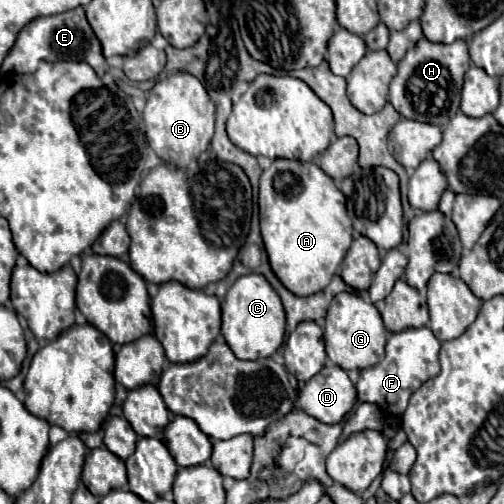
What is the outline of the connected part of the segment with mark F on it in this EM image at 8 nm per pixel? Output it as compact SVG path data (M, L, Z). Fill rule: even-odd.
M410 328L410 330L402 330L402 332L392 334L386 344L384 360L378 362L376 366L364 368L360 372L360 378L356 382L358 402L360 404L370 402L370 404L378 406L378 410L382 412L382 416L386 420L400 418L408 406L408 398L426 380L438 376L438 372L440 372L438 352L440 352L440 342L430 332L430 328Z

